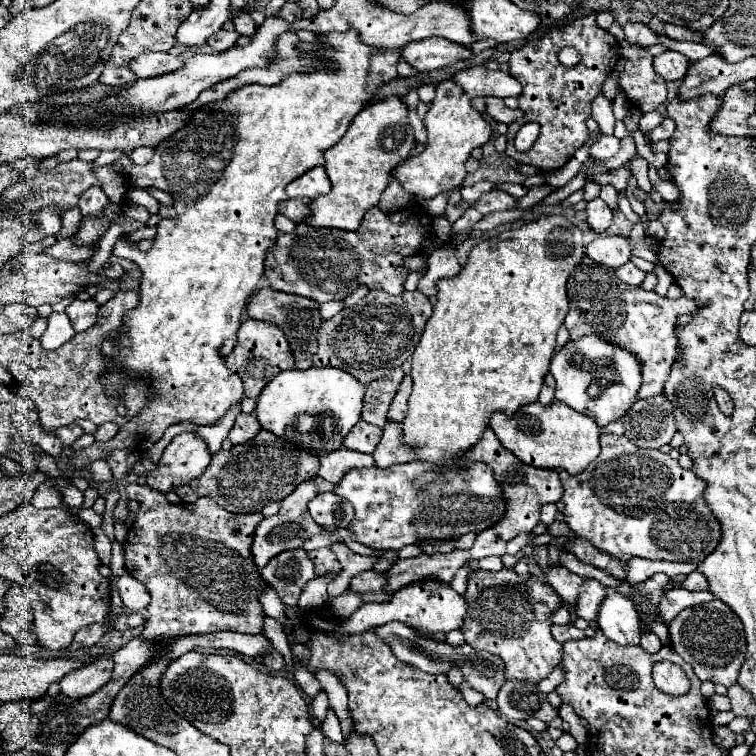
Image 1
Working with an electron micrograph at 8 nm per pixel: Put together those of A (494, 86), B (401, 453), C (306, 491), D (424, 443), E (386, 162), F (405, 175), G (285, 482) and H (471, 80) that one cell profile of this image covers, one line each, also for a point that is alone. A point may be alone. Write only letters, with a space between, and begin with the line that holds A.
A H
B
C
D
E
F
G

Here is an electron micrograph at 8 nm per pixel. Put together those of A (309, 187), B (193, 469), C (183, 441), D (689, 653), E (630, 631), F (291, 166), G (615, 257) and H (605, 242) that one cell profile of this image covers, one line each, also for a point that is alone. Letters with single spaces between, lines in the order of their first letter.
A
B C
D
E
F
G H

